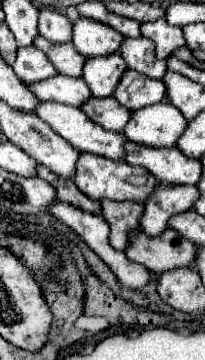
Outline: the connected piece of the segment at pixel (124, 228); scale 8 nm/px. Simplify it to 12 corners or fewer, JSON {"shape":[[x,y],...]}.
{"shape":[[100,200],[110,226],[110,244],[124,250],[132,230],[140,230],[142,206]]}

